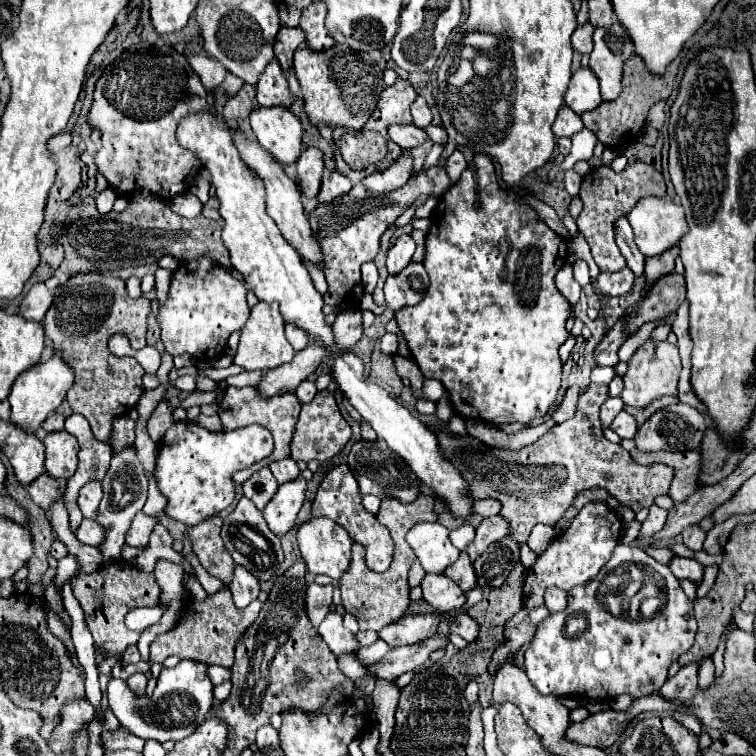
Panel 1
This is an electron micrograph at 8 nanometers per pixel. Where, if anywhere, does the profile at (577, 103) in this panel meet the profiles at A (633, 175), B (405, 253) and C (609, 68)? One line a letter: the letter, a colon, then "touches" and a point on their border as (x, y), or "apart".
A: apart
B: apart
C: touches (597, 82)

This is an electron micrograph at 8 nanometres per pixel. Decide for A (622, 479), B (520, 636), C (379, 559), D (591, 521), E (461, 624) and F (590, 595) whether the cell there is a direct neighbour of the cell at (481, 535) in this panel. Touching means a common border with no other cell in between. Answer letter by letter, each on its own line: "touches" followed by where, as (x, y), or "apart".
A: touches (505, 522)
B: apart
C: apart
D: apart
E: apart
F: apart

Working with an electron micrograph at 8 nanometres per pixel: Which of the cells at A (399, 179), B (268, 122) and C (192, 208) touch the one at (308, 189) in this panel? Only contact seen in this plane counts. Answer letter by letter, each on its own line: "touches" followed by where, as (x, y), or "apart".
A: apart
B: touches (299, 155)
C: apart

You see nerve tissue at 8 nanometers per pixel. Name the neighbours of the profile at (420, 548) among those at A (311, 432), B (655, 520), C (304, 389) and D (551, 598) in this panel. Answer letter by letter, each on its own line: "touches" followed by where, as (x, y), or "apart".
A: apart
B: apart
C: apart
D: apart

